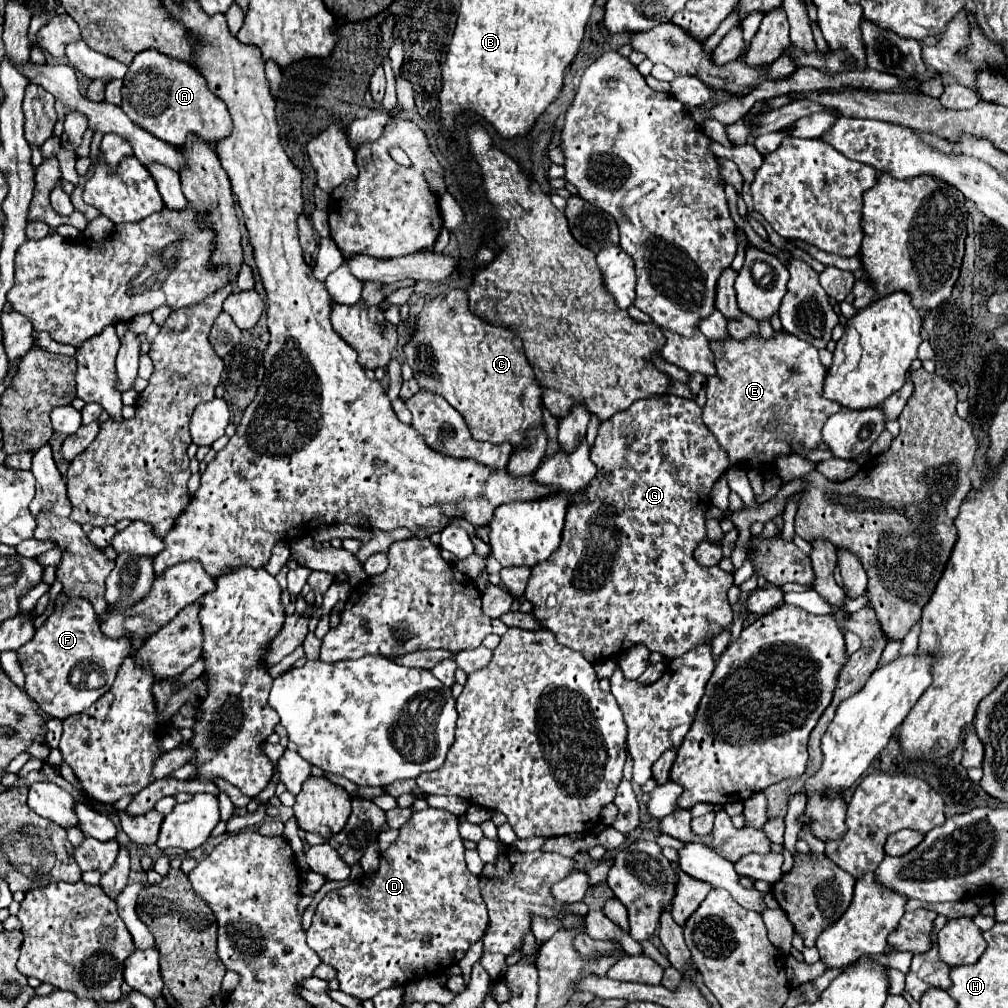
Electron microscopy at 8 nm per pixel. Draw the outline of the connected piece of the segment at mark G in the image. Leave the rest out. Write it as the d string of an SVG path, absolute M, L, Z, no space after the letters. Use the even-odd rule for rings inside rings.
M655 395L653 399L639 399L629 409L615 413L611 419L607 419L599 425L597 439L591 447L591 461L597 465L599 473L593 479L593 483L589 483L583 489L583 493L581 493L583 499L569 505L567 517L565 517L565 527L563 527L561 547L557 551L553 551L553 555L549 559L545 559L545 563L537 563L537 567L533 567L533 571L531 571L531 577L529 577L529 583L525 589L525 599L535 605L533 615L543 623L545 629L555 633L555 637L561 645L569 647L573 651L579 651L591 663L619 655L621 649L629 649L639 643L647 645L651 651L659 651L667 659L675 659L675 657L681 657L683 653L687 653L689 649L699 647L701 643L713 641L733 621L733 611L731 611L731 605L727 599L727 591L733 585L733 575L725 573L719 567L697 565L697 561L693 559L693 549L697 547L697 543L707 539L705 537L705 511L711 507L711 487L719 479L719 475L725 471L729 461L727 461L725 451L719 447L715 435L705 427L703 419L701 419L701 407L693 399L683 399L683 397L675 397L675 395ZM549 595L555 597L555 603L547 603Z

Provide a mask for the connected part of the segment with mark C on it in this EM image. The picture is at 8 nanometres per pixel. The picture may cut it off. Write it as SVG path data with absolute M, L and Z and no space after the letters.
M449 289L427 301L403 347L407 363L421 389L443 395L465 417L475 439L511 441L517 447L507 465L509 475L529 475L537 469L549 445L545 423L541 423L541 387L523 353L521 337L509 327L489 325L469 311L467 303L465 289Z

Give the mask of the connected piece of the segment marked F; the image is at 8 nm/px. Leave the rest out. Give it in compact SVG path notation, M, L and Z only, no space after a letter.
M57 595L53 613L37 629L37 635L29 643L25 643L21 651L17 651L17 657L25 673L25 691L41 705L41 711L45 715L65 719L73 713L89 709L103 693L109 691L127 651L129 651L129 639L103 637L97 613L93 611L89 599L65 599L65 595Z

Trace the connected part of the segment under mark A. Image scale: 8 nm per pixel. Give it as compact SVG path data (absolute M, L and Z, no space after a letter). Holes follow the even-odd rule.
M139 51L133 57L133 63L129 65L129 71L123 79L121 97L121 109L133 123L175 147L183 145L189 133L197 133L205 141L215 143L227 137L233 127L229 109L221 99L217 99L217 95L207 89L205 77L191 63L169 59L169 55L161 55L161 51ZM141 79L143 87L137 85L133 89L133 83L139 83Z

